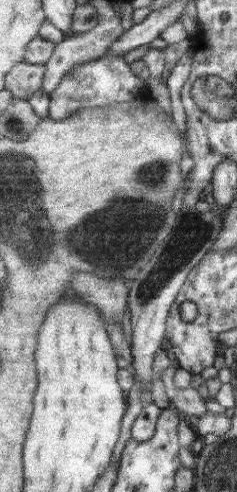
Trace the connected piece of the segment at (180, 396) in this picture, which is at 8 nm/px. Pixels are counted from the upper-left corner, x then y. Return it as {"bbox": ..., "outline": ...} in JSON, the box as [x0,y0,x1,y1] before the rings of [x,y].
{"bbox":[162,365,212,419],"outline":[[[171,365],[162,375],[162,381],[167,387],[169,399],[185,412],[186,415],[195,415],[199,419],[206,417],[208,413],[212,413],[210,406],[206,406],[206,398],[202,396],[202,392],[198,390],[198,384],[189,388],[178,387],[177,375],[179,374],[179,368]]]}

